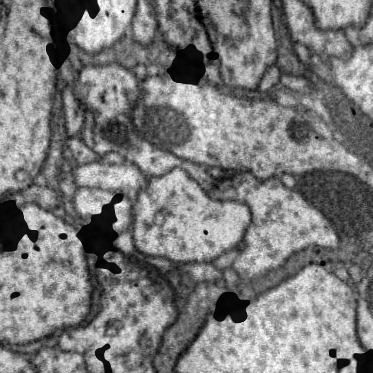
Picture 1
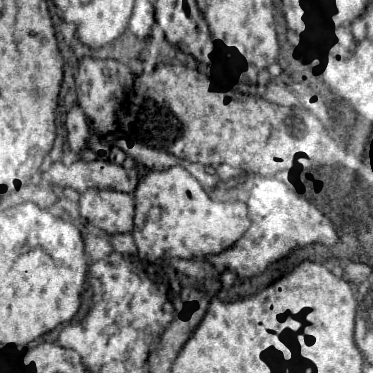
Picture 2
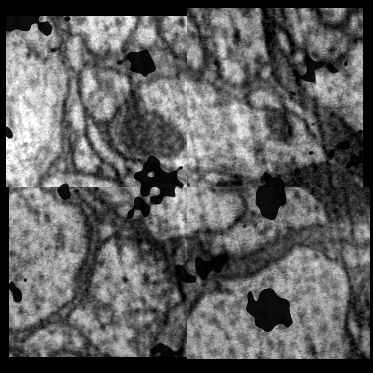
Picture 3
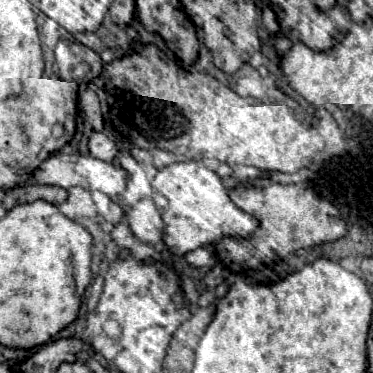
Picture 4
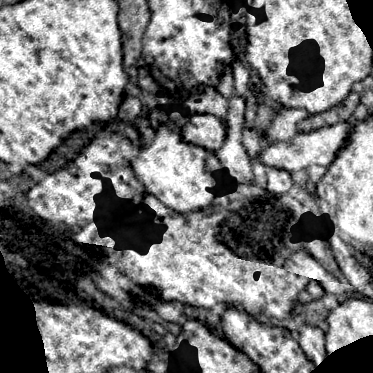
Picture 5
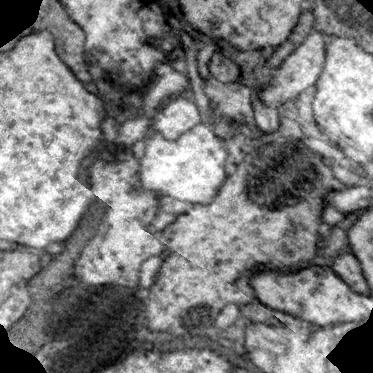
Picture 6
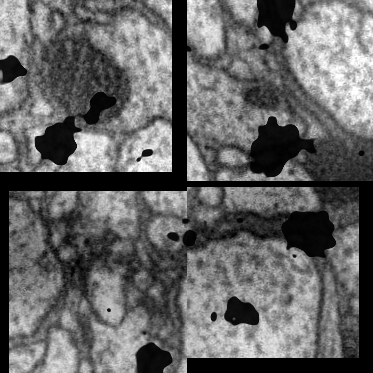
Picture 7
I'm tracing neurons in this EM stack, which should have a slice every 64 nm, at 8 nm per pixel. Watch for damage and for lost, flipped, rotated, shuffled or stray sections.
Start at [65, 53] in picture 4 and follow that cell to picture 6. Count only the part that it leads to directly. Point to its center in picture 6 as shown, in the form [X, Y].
[360, 198]

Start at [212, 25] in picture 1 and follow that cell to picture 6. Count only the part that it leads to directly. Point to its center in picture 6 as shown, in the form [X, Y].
[293, 360]

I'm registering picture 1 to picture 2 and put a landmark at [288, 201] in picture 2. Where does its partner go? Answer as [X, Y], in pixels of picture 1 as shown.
[288, 201]

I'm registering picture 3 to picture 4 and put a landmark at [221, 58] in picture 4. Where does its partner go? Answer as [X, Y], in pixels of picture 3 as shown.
[230, 66]

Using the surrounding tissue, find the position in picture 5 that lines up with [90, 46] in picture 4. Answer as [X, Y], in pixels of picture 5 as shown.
[326, 289]

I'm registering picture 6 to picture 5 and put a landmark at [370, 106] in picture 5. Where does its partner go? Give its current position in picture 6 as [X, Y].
[320, 18]

